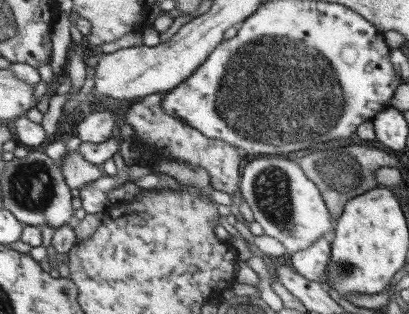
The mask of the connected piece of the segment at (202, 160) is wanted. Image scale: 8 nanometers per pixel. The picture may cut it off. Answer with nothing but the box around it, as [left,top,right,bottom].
[125,92,243,195]

